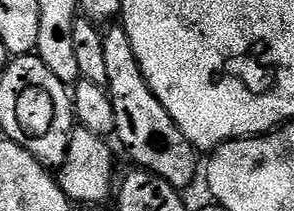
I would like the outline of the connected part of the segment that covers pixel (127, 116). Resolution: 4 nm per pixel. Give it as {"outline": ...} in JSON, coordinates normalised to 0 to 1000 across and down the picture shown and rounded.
{"outline":[[[425,133],[367,137],[350,156],[350,261],[361,265],[371,379],[364,436],[384,493],[398,649],[425,682],[463,796],[493,801],[541,848],[568,848],[568,867],[582,867],[599,896],[639,900],[639,877],[677,839],[677,711],[643,673],[636,640],[622,640],[595,564],[582,564],[568,507],[554,507],[554,488],[541,488],[541,469],[514,431],[473,318],[473,280],[459,280],[459,242]]]}

